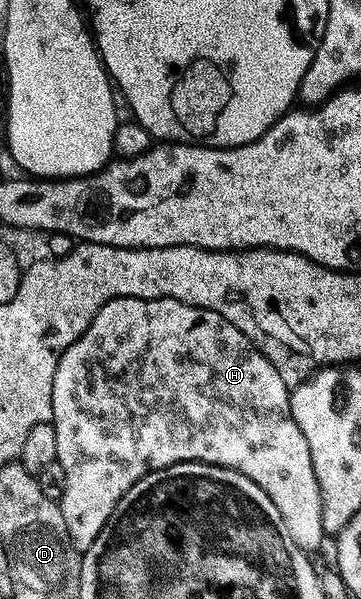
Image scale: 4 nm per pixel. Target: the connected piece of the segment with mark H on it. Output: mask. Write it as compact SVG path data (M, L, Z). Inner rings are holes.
M117 297L110 301L96 315L96 319L88 327L88 331L60 359L60 367L56 371L52 399L54 400L53 427L56 431L56 447L58 448L58 461L64 467L68 478L67 487L64 490L64 499L61 501L64 523L68 523L68 535L72 543L79 551L85 551L100 539L100 531L112 519L112 511L144 479L149 473L155 473L161 469L167 469L173 465L188 465L201 463L203 465L215 465L221 469L231 469L256 483L256 487L263 489L276 503L276 511L288 523L288 531L292 531L292 539L296 539L296 547L300 547L305 553L314 555L322 545L322 540L327 540L328 535L324 531L324 499L320 495L320 483L316 479L316 467L312 467L312 451L308 451L308 443L304 440L304 433L300 427L296 427L296 419L292 419L290 410L290 395L292 389L280 379L280 371L268 363L268 359L261 353L251 341L246 338L244 331L240 331L228 319L216 315L211 309L192 307L183 301L174 301L171 297L165 297L159 301L141 301L135 297Z

